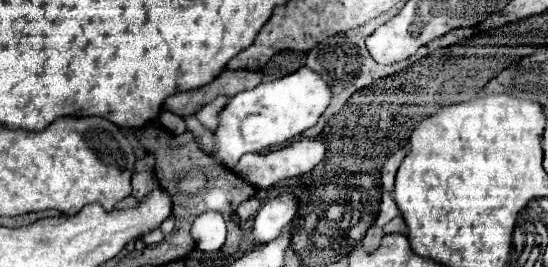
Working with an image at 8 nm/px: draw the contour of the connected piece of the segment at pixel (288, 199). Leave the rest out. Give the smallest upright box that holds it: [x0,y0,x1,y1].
[252,194,296,244]

